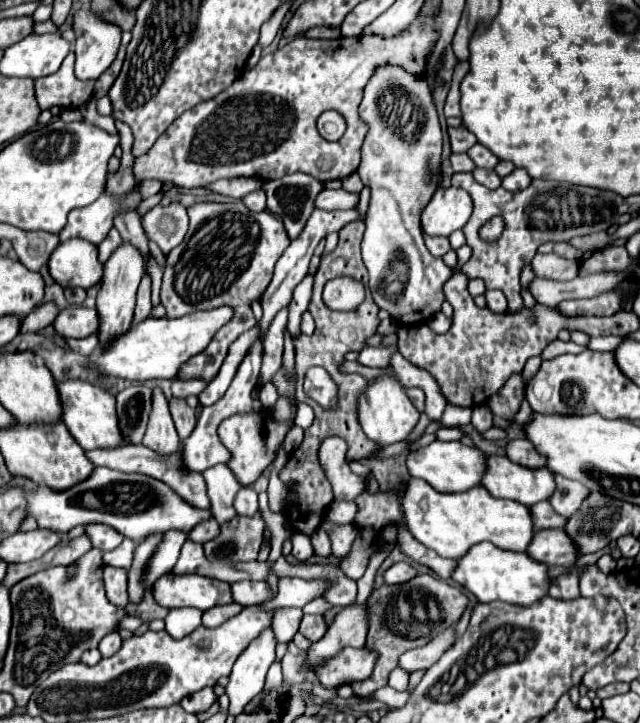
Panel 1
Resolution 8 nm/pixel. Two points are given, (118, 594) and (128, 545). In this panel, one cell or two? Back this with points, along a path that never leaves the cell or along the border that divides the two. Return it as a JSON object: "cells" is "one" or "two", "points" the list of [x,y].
{"cells":"two","points":[[104,565],[113,565],[116,567],[128,568]]}

